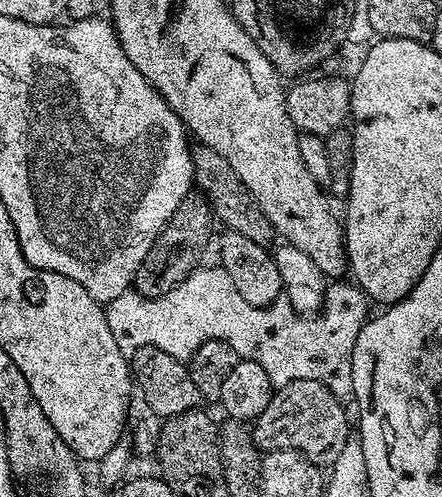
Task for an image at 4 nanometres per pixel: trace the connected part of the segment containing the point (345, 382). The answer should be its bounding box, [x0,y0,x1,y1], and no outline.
[104,267,370,399]

